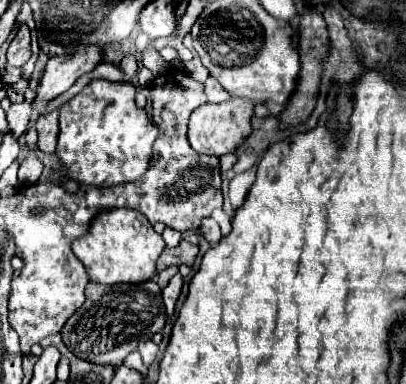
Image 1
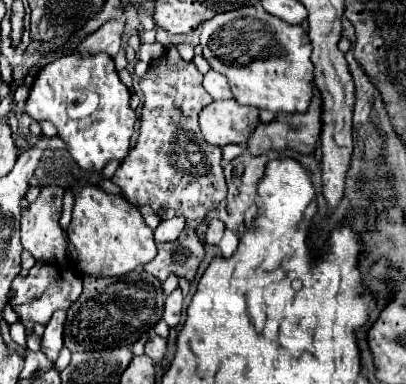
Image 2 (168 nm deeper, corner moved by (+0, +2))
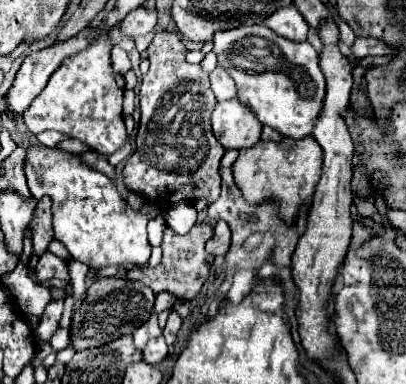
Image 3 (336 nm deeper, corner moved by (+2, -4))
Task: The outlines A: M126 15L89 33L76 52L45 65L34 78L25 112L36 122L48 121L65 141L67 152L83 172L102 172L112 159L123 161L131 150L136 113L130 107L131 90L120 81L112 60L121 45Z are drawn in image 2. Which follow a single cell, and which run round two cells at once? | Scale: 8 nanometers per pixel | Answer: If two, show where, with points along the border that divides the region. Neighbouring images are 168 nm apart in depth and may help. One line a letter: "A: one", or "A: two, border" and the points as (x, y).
A: two, border (77, 51), (85, 51), (87, 53), (105, 51), (112, 58)

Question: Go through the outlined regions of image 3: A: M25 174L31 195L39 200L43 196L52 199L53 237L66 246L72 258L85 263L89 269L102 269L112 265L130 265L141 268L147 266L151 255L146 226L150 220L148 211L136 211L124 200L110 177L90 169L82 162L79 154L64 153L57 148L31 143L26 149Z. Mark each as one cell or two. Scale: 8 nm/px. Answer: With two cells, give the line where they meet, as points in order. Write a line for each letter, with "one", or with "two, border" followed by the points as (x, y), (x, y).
A: one

